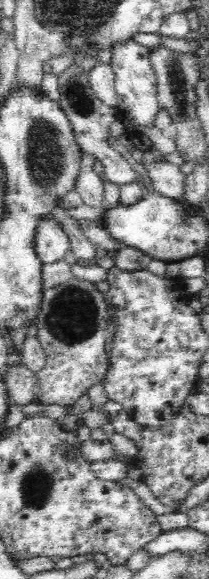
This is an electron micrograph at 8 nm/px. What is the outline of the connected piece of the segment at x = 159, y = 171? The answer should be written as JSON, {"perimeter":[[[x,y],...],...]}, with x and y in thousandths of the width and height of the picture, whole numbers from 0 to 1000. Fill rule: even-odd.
{"perimeter":[[[684,276],[665,285],[694,288],[703,306],[722,309],[770,339],[852,344],[876,337],[895,306],[856,288],[809,280],[732,278],[689,282]]]}

